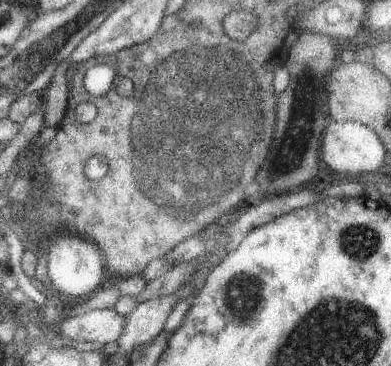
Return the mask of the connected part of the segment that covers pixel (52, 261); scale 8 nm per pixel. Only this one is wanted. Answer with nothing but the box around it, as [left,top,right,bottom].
[46,237,105,296]

